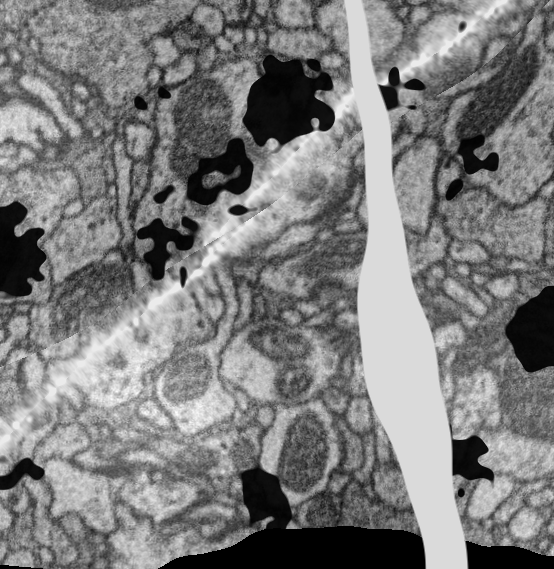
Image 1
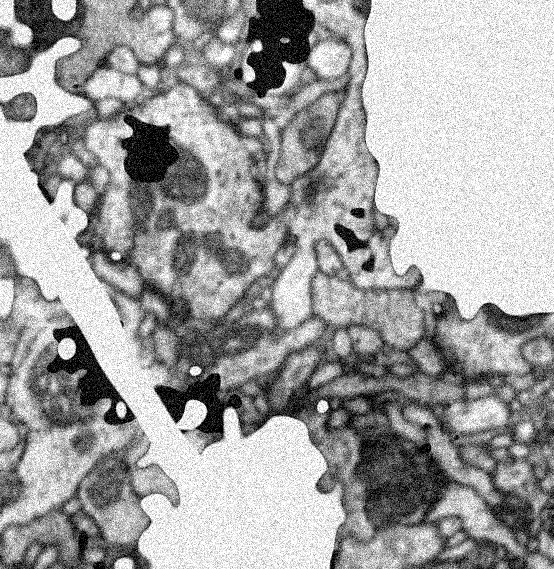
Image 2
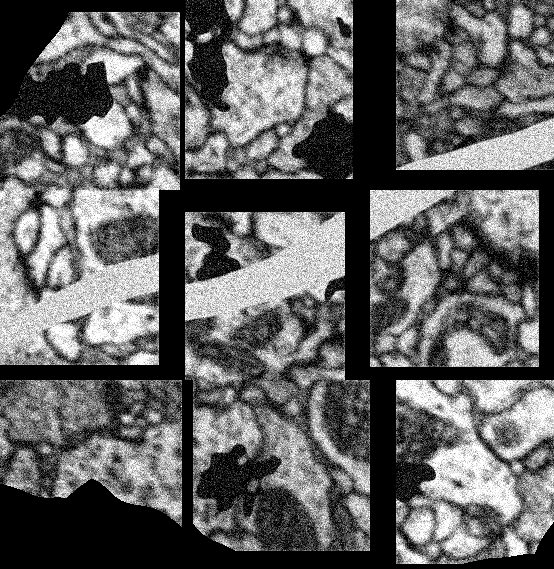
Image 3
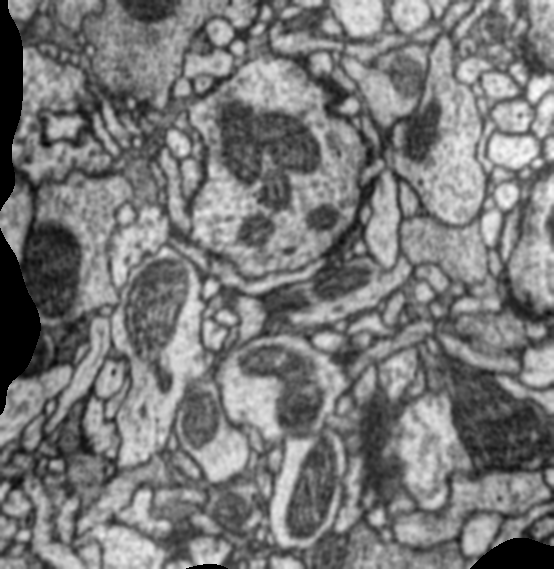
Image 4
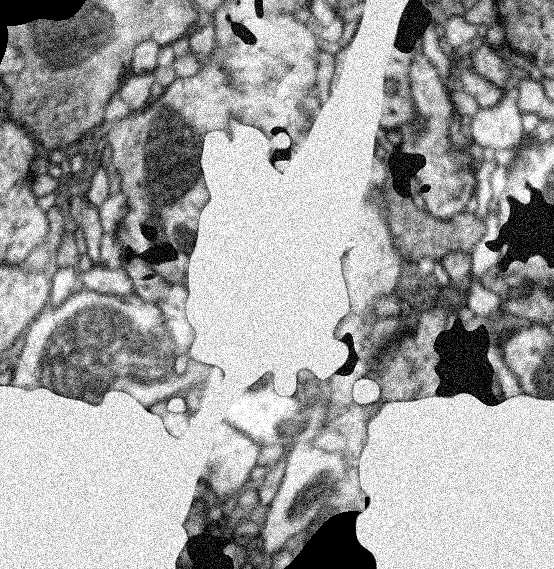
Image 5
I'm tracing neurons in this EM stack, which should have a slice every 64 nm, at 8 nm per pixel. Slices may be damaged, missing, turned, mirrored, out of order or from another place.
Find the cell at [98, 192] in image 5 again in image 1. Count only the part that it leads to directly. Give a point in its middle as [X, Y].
[141, 141]

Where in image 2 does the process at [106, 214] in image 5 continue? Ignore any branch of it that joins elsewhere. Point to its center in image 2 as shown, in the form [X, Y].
[98, 175]

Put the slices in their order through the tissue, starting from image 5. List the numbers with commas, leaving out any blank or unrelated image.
5, 3, 2, 4, 1

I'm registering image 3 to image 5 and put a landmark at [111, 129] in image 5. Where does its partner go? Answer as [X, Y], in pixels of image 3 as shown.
[88, 340]

